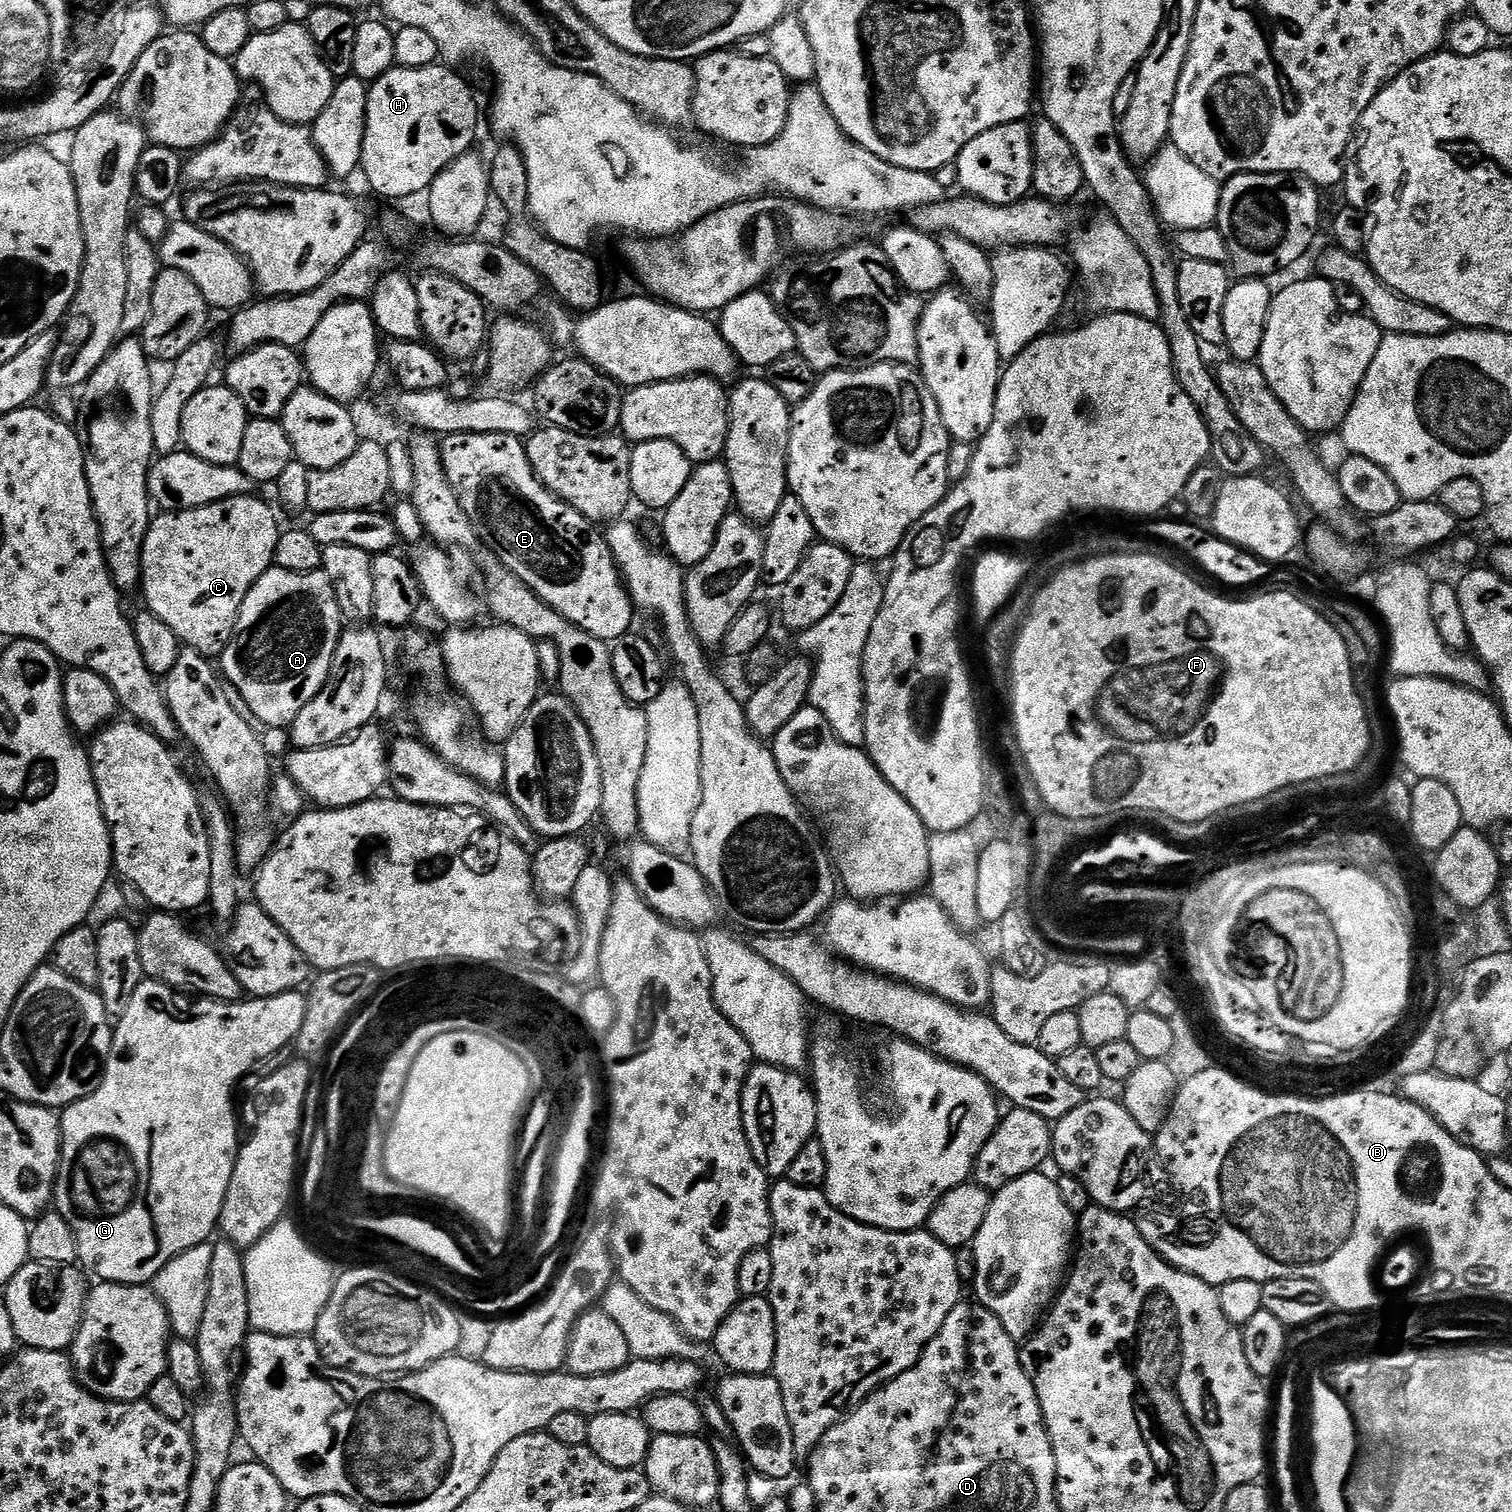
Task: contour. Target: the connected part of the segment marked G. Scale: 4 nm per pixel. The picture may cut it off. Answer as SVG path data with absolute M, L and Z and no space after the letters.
M145 978L138 986L138 990L134 990L134 998L130 998L130 1006L126 1006L126 1014L122 1014L115 1021L114 1031L112 1033L112 1049L108 1055L108 1061L104 1067L104 1077L98 1086L98 1090L94 1090L94 1094L90 1094L86 1098L82 1098L78 1102L68 1105L63 1109L60 1116L60 1168L56 1171L56 1191L54 1193L54 1208L55 1211L62 1214L62 1218L66 1218L66 1222L70 1222L70 1230L76 1239L76 1254L78 1257L78 1264L85 1273L91 1274L93 1272L100 1282L107 1282L110 1284L142 1284L147 1285L158 1274L158 1270L162 1270L162 1266L166 1266L166 1262L170 1262L178 1254L182 1254L186 1250L190 1250L194 1246L205 1243L209 1239L208 1235L213 1231L217 1231L220 1215L222 1214L222 1206L226 1202L226 1190L230 1186L230 1178L234 1174L234 1166L236 1165L236 1155L240 1152L240 1145L242 1143L242 1132L236 1129L236 1112L232 1109L232 1087L247 1074L252 1072L257 1066L263 1063L264 1060L271 1058L272 1055L278 1054L283 1048L289 1047L295 1041L296 1035L302 1029L302 1022L306 1016L307 1002L305 1000L305 993L300 990L293 990L291 992L283 992L277 996L257 996L255 998L244 998L237 1003L224 1003L218 1000L211 1000L205 998L192 998L194 1000L187 1000L188 996L181 994L177 989L171 988L166 984L161 984L159 980L151 980Z

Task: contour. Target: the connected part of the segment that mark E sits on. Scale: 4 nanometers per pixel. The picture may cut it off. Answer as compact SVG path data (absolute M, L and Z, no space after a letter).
M506 434L443 437L440 458L444 463L444 473L450 486L454 486L454 494L458 494L462 510L466 510L466 518L470 518L483 547L494 553L501 564L505 564L531 592L536 593L538 599L562 614L562 618L605 642L615 642L619 636L629 635L634 605L608 549L605 533L601 529L599 532L593 521L578 514L578 510L560 500L536 477L524 446L521 437Z

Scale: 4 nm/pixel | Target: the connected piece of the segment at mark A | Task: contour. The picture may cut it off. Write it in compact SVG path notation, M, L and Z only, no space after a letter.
M275 566L269 568L258 582L246 594L246 602L242 602L242 610L236 619L236 631L226 646L222 663L222 676L233 689L240 691L244 699L243 707L257 716L269 729L284 730L298 718L302 706L322 690L330 675L330 666L334 658L336 643L340 641L342 617L334 586L327 572L291 572Z

